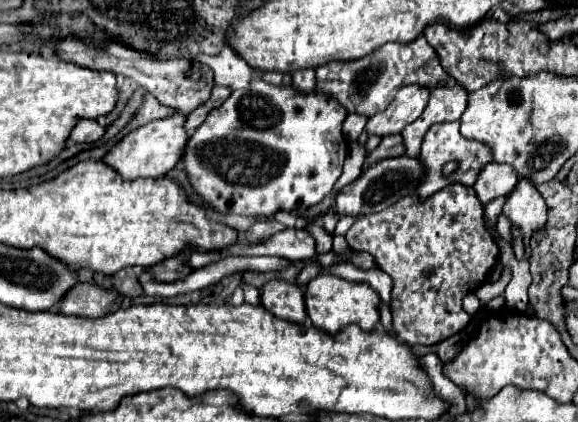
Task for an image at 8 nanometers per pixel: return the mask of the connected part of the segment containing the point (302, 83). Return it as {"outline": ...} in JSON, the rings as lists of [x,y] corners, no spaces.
{"outline":[[[301,69],[293,73],[293,87],[301,93],[309,93],[315,89],[315,71],[313,69]]]}

